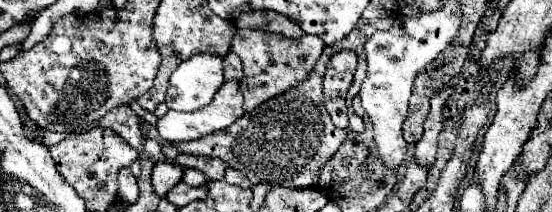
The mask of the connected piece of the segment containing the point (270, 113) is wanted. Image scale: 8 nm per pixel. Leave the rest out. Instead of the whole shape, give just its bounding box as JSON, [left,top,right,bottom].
[174,30,366,188]

